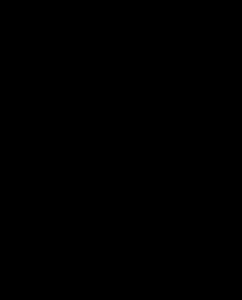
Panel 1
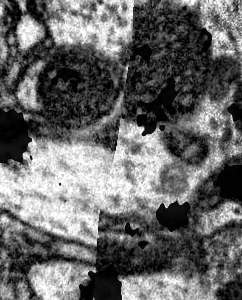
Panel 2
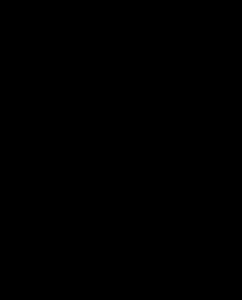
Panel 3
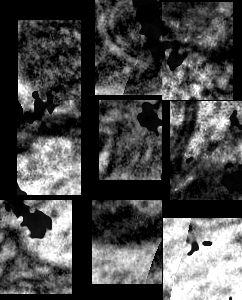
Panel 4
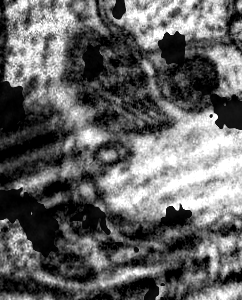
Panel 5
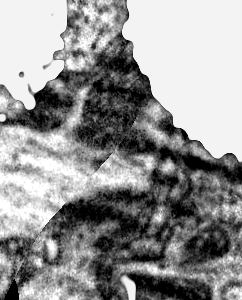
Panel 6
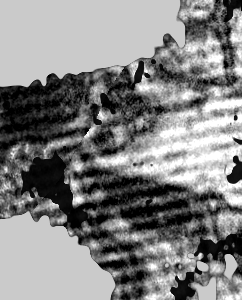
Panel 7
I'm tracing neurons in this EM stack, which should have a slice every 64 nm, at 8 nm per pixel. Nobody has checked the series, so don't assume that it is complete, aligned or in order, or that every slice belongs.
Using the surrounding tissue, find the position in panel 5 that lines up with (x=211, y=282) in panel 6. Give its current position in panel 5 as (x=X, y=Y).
(x=58, y=296)

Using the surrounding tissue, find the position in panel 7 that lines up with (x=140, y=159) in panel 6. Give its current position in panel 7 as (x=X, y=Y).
(x=99, y=161)

